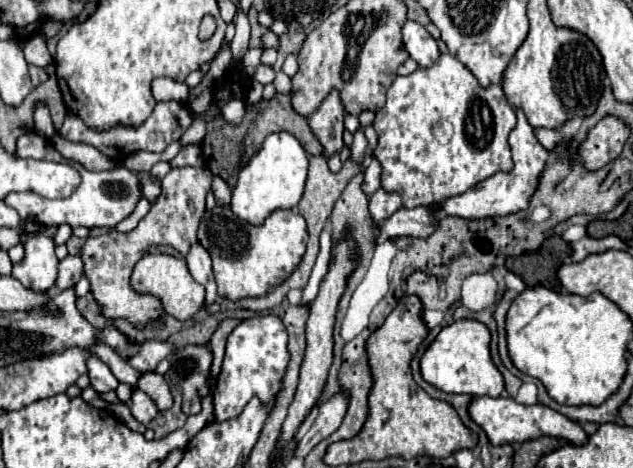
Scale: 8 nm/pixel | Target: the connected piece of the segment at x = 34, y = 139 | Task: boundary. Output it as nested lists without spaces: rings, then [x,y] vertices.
[[[31,132],[25,134],[17,140],[16,155],[20,158],[33,158],[36,160],[55,160],[55,162],[63,162],[61,154],[49,146],[49,142],[45,138],[41,138],[39,134]]]

